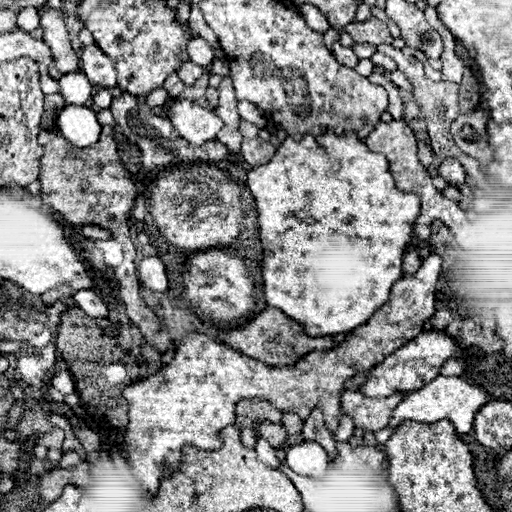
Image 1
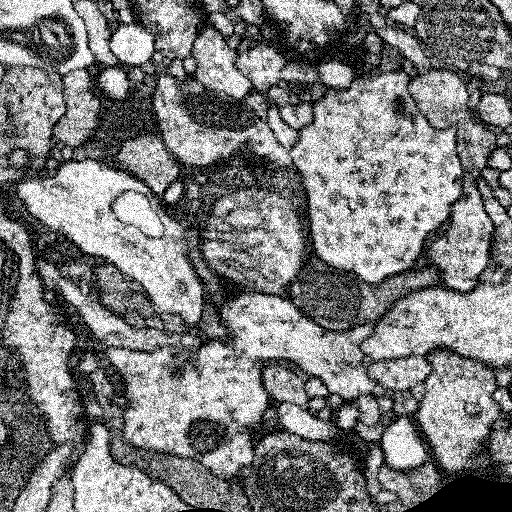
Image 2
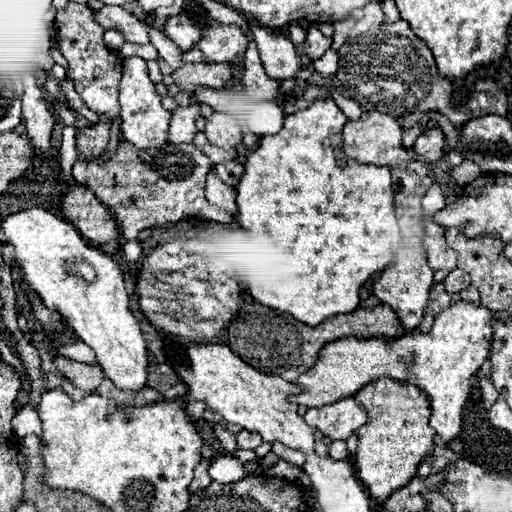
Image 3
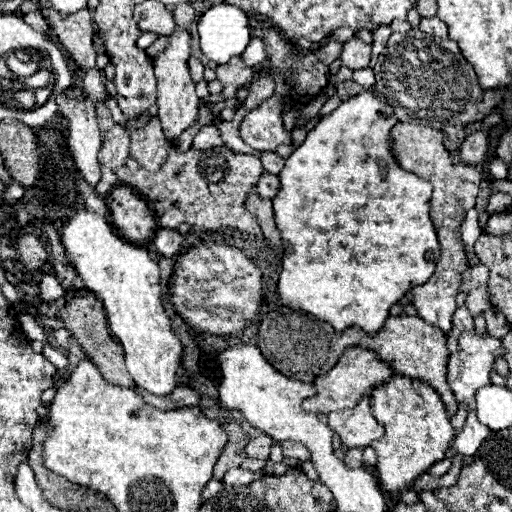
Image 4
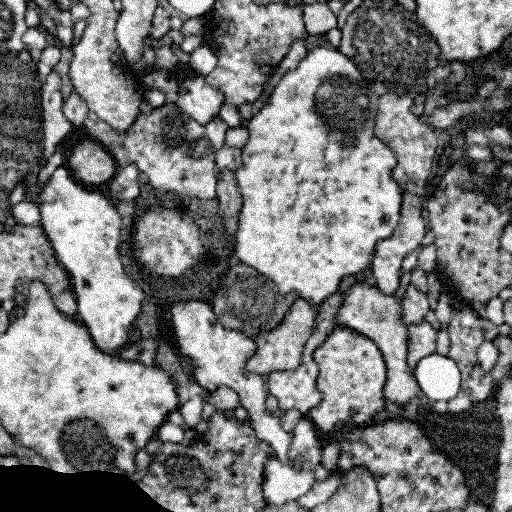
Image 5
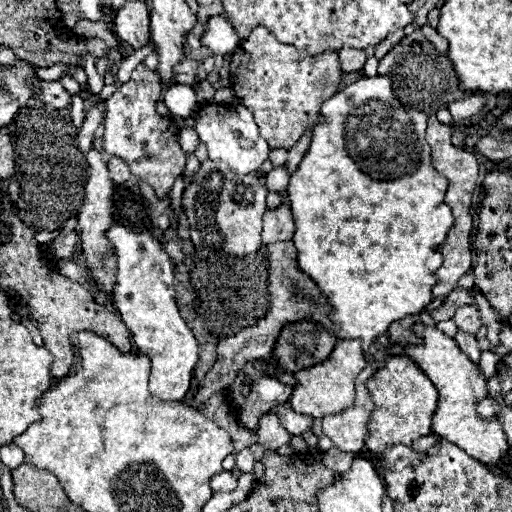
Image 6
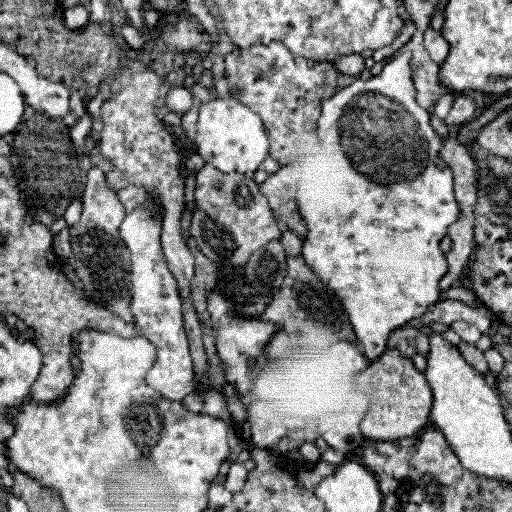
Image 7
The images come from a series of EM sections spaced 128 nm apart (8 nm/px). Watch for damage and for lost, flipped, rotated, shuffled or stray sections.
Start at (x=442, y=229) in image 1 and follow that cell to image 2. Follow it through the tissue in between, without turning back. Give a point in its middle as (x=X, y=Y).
(x=505, y=256)

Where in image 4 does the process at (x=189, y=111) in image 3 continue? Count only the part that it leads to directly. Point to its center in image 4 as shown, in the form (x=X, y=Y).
(x=208, y=138)

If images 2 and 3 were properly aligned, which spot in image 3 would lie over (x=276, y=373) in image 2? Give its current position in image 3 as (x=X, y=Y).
(x=214, y=422)

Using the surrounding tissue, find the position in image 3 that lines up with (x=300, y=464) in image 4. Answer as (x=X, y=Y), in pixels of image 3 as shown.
(x=280, y=460)

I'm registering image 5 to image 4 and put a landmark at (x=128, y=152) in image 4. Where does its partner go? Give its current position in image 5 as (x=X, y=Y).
(x=89, y=100)

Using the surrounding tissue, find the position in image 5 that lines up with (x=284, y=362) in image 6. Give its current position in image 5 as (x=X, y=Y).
(x=231, y=319)

